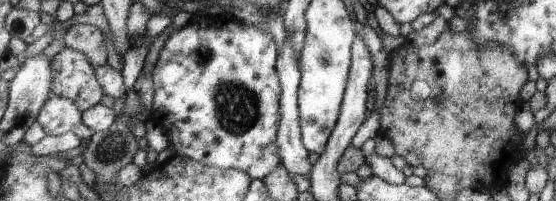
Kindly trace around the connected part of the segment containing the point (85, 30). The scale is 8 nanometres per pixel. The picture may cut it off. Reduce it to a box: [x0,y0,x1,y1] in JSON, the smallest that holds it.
[64,25,107,67]

